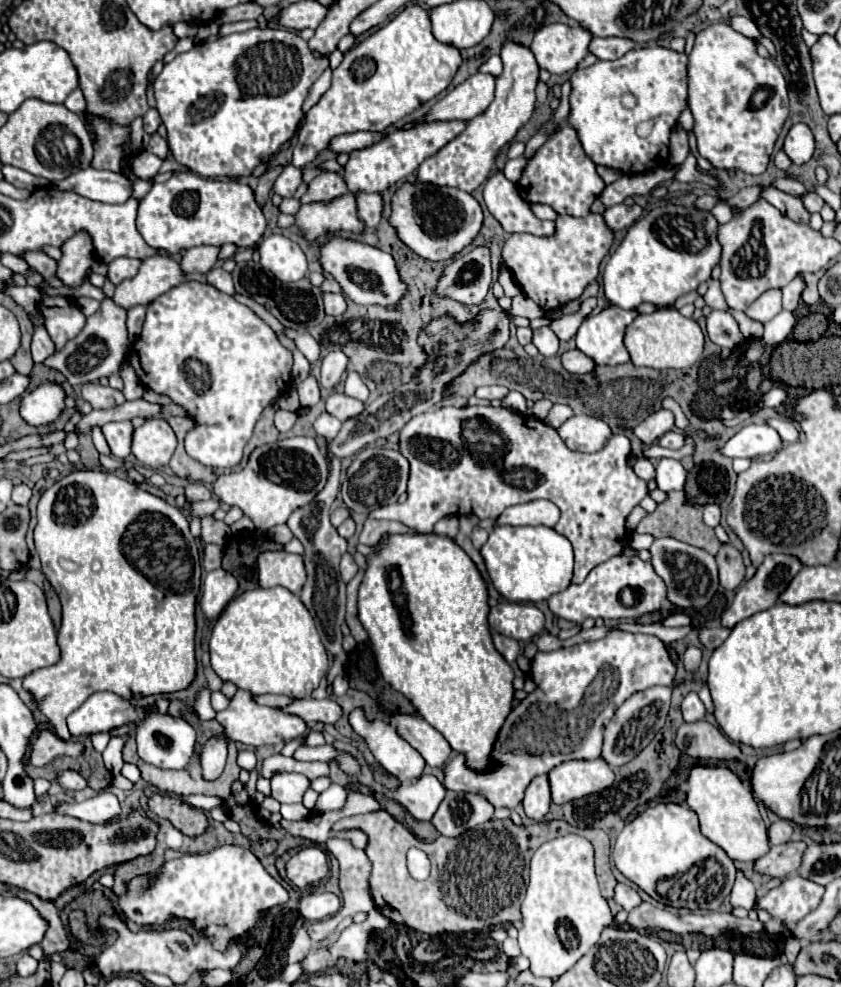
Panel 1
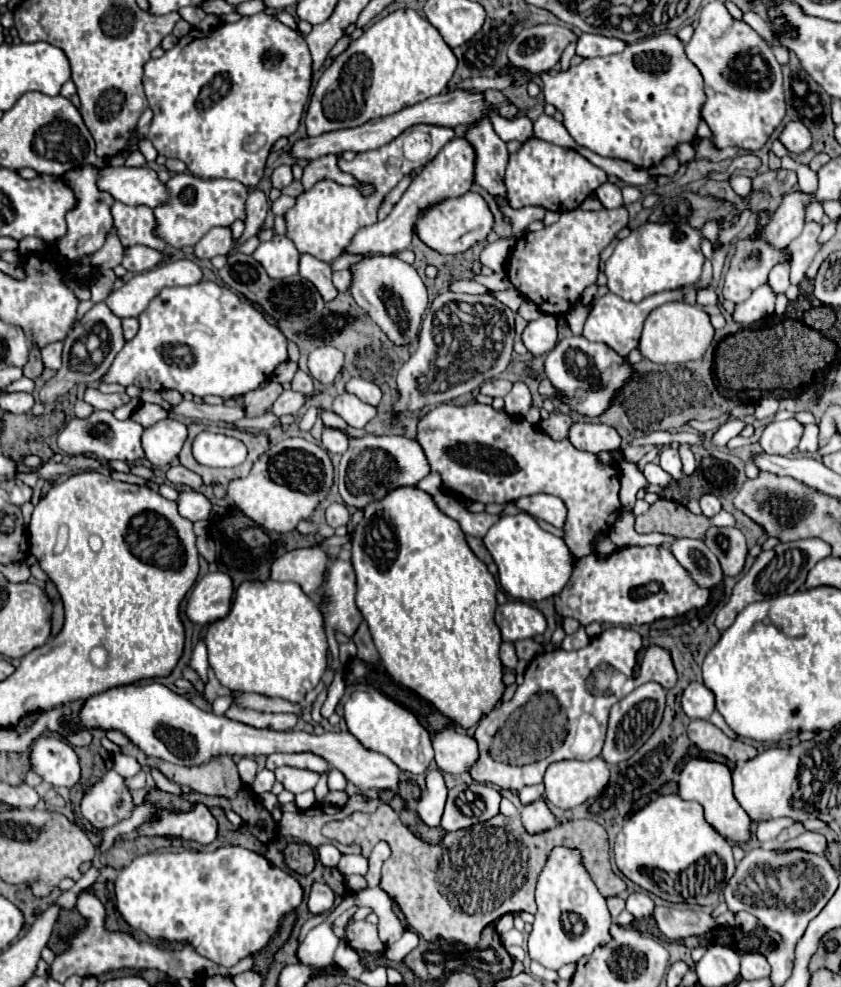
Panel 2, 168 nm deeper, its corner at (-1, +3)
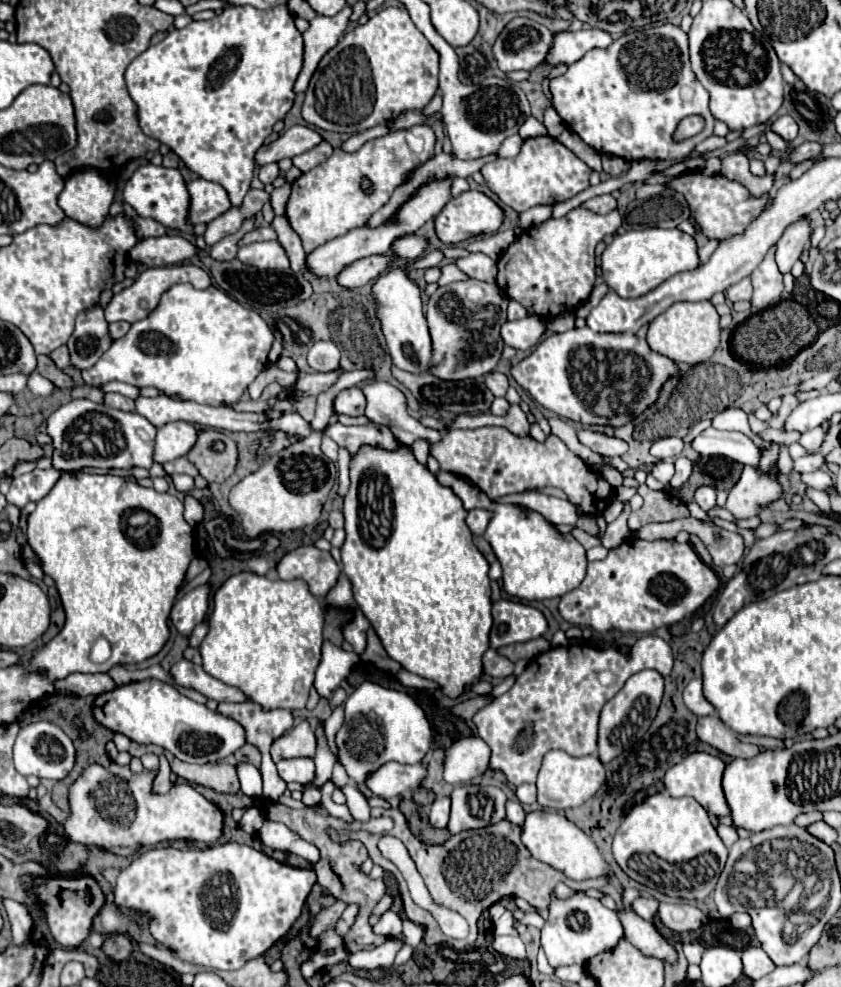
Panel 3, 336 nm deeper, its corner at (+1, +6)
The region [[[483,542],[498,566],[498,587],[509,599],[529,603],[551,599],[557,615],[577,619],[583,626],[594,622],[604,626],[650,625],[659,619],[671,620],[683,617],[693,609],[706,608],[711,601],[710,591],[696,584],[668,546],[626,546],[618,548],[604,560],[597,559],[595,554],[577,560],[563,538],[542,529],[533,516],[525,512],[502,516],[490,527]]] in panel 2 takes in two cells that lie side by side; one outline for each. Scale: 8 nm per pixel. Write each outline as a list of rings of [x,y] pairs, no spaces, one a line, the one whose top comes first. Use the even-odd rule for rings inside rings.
[[[525,512],[502,516],[490,527],[483,542],[498,566],[498,587],[511,600],[532,603],[552,599],[566,587],[577,562],[563,538],[542,529]]]
[[[626,546],[618,548],[604,560],[597,559],[595,554],[587,555],[577,560],[568,584],[560,594],[551,599],[557,615],[577,619],[581,625],[600,623],[604,626],[650,625],[659,619],[673,619],[685,616],[689,611],[707,607],[711,601],[710,591],[700,585],[690,576],[686,569],[668,546]]]

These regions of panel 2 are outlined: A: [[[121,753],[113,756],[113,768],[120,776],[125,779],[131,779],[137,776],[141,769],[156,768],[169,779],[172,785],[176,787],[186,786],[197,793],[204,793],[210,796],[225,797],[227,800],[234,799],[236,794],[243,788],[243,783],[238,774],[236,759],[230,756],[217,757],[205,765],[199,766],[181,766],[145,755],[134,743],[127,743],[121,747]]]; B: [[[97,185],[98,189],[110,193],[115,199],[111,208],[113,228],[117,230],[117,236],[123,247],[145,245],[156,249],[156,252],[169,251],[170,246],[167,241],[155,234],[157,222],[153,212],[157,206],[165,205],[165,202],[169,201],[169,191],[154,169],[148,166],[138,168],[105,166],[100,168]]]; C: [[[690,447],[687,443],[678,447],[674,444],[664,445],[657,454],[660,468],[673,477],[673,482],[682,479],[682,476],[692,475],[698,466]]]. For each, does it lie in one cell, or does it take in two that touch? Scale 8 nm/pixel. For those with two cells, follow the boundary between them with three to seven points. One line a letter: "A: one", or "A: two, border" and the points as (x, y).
A: two, border (121, 753), (130, 755), (143, 768)
B: two, border (115, 201), (119, 200), (131, 205), (149, 206), (152, 209)
C: two, border (678, 447), (682, 465), (681, 473), (683, 475)

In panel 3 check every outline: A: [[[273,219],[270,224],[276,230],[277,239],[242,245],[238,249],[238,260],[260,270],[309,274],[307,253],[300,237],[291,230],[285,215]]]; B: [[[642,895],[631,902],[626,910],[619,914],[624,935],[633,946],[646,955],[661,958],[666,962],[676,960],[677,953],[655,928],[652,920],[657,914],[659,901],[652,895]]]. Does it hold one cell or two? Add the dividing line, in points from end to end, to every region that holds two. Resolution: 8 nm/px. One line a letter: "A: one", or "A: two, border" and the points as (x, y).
A: two, border (277, 239), (285, 251), (290, 269)
B: two, border (627, 906), (640, 917), (651, 921)

